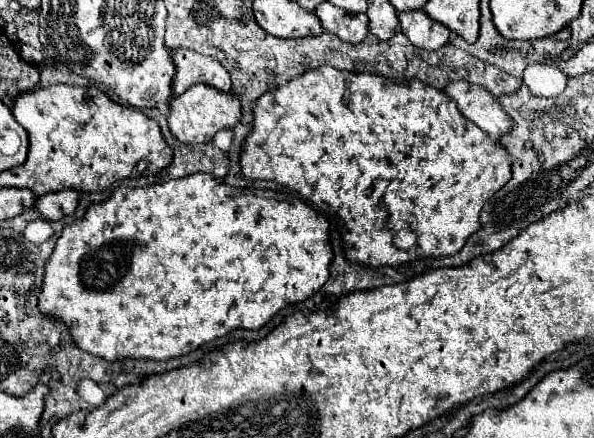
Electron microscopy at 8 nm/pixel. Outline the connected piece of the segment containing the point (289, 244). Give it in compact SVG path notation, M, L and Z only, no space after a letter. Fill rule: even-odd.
M194 173L182 179L172 179L166 183L156 183L156 185L140 187L140 189L118 187L106 201L88 207L82 221L76 221L64 227L52 257L46 263L38 307L42 313L50 313L62 319L70 327L72 339L76 341L80 349L92 355L98 355L106 361L118 361L126 357L166 361L172 357L186 355L204 343L224 337L226 333L234 329L260 329L272 319L272 315L276 315L286 305L306 301L328 281L330 277L328 267L332 259L334 259L334 251L330 245L330 221L324 215L316 213L300 197L290 195L290 193L278 193L278 191L254 191L248 187L240 189L240 187L226 185L224 181L208 173Z

